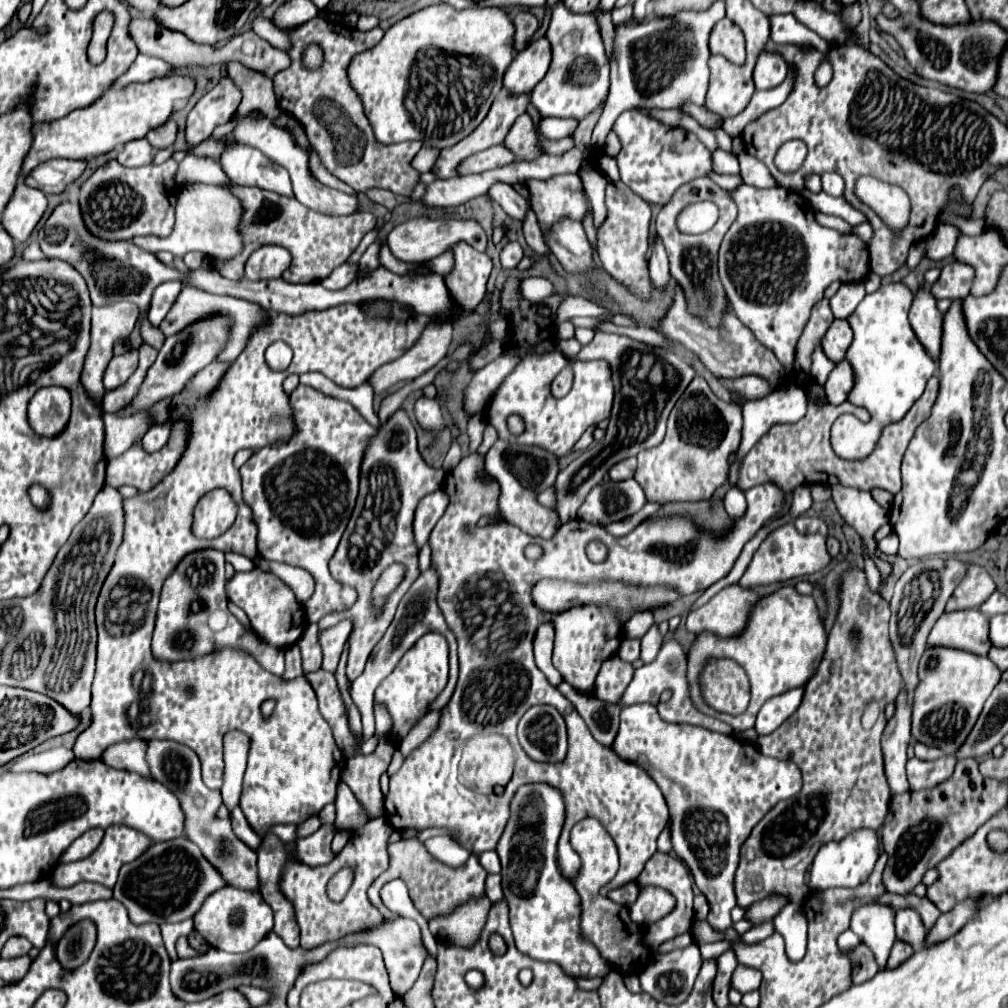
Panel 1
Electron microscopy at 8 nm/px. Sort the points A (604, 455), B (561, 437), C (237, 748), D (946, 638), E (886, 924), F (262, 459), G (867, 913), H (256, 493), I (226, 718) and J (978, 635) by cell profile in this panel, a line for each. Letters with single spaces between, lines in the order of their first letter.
A
B
C
D J
E G
F H
I

